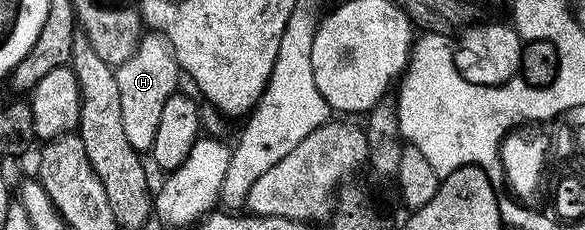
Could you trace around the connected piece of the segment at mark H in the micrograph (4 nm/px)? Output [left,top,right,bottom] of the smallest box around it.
[115,30,179,154]

